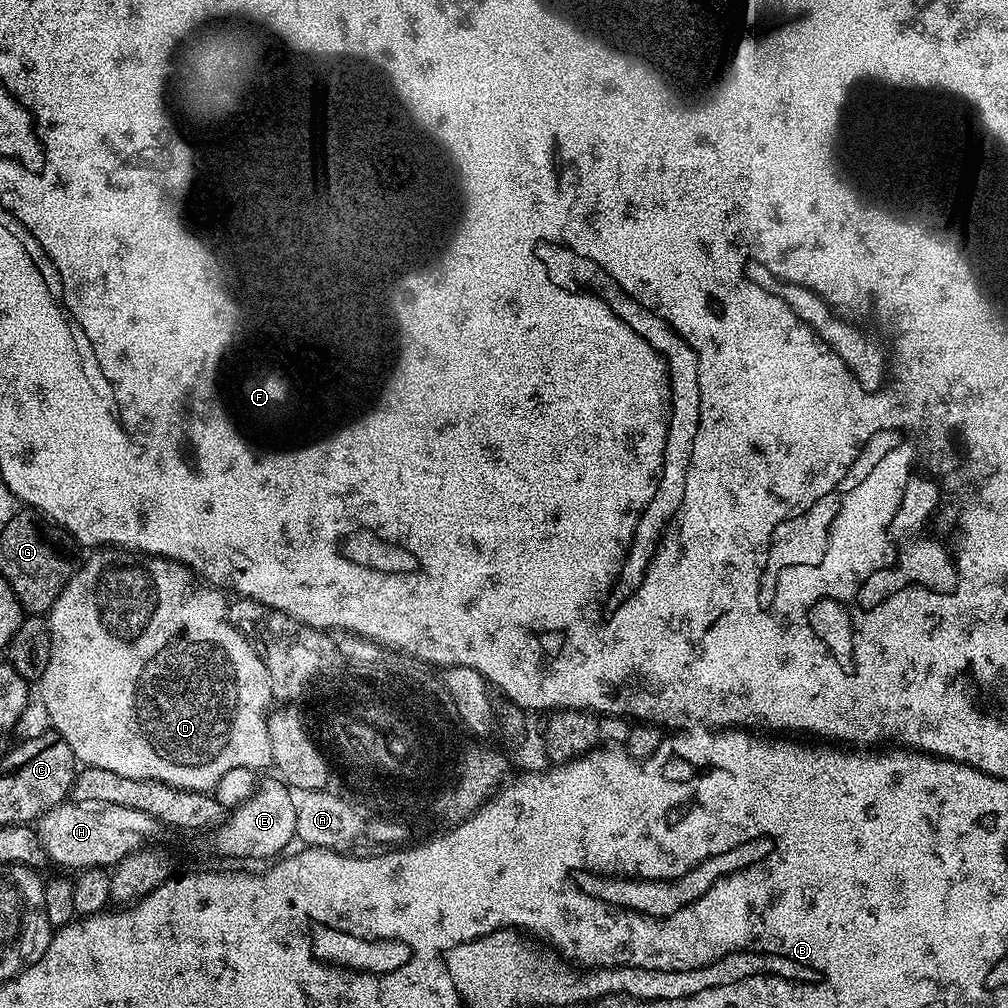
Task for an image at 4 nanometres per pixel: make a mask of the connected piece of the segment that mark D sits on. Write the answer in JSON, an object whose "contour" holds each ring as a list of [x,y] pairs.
{"contour":[[[101,546],[87,553],[89,556],[85,558],[84,565],[77,567],[72,573],[70,582],[62,590],[62,594],[58,594],[58,598],[54,602],[54,606],[46,613],[46,619],[50,632],[50,660],[46,665],[46,670],[38,679],[40,693],[38,699],[42,706],[46,708],[49,715],[51,727],[59,739],[66,742],[70,746],[70,750],[76,756],[77,761],[81,765],[97,768],[98,770],[110,770],[114,774],[122,774],[122,778],[134,778],[135,780],[153,780],[154,782],[162,782],[171,788],[181,788],[182,790],[194,790],[195,792],[211,793],[215,789],[216,784],[222,778],[222,774],[227,774],[229,770],[235,770],[237,766],[250,768],[253,770],[261,770],[260,768],[268,768],[271,765],[270,735],[267,729],[270,709],[274,704],[272,694],[272,683],[270,682],[270,674],[266,674],[266,666],[262,666],[262,658],[256,653],[256,648],[252,645],[252,641],[248,639],[244,633],[239,632],[237,628],[228,620],[229,601],[224,600],[225,593],[221,589],[211,586],[200,586],[204,588],[195,588],[192,585],[194,581],[193,573],[189,572],[183,564],[179,564],[177,560],[165,560],[163,556],[146,556],[137,554],[131,550],[125,550],[119,546]]]}

